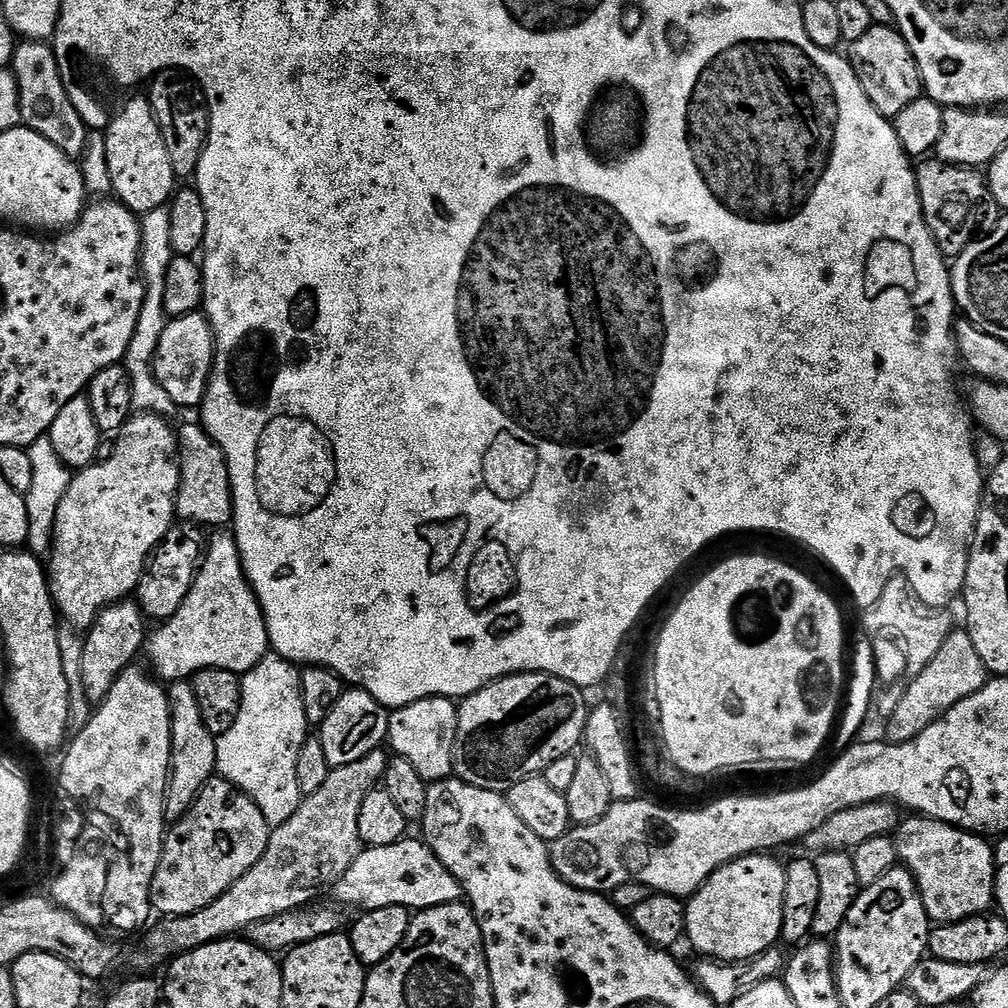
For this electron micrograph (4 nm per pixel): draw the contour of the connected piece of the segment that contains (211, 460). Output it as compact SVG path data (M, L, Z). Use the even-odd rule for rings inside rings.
M203 423L184 424L181 428L177 427L175 433L176 454L180 461L176 516L181 521L203 526L208 530L223 529L232 519L232 483L222 450L213 442Z

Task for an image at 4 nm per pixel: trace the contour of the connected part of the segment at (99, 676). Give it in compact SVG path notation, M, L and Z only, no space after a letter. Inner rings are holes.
M135 599L120 600L116 604L106 606L102 614L87 629L82 646L82 690L88 703L95 706L101 704L110 694L110 686L118 682L118 678L127 668L133 667L136 655L141 655L146 644L146 617Z

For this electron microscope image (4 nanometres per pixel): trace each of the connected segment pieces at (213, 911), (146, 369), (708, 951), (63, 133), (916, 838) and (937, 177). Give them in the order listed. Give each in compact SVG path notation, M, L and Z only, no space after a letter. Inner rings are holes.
M377 750L366 754L366 758L358 758L358 762L350 762L350 766L334 768L321 788L301 799L297 812L288 821L271 829L262 858L258 858L230 890L210 902L210 906L189 916L173 916L161 919L161 924L153 923L144 940L144 953L140 956L144 968L141 969L152 970L148 968L163 965L182 952L192 952L214 940L235 937L251 924L311 905L312 895L323 884L335 885L362 851L358 813L362 811L362 802L366 802L366 794L384 779L390 759L385 752Z
M167 207L150 210L139 217L140 222L140 274L144 282L144 305L142 314L138 314L138 326L134 326L134 338L126 350L122 361L128 372L132 387L132 407L137 413L172 418L178 412L174 398L166 394L162 382L152 369L152 363L162 338L162 330L168 325L169 317L164 309L164 290L166 288L166 270L173 258L170 246L170 214Z
M757 854L754 856L743 856L741 860L730 862L722 866L716 873L710 877L707 882L687 901L684 909L684 934L687 943L692 943L692 948L696 952L701 952L701 957L707 958L712 962L731 962L733 960L749 960L758 954L762 954L768 948L773 947L780 940L780 931L782 930L782 902L786 896L786 874L785 865L779 864L772 854Z
M24 40L17 43L10 69L17 80L23 127L37 131L47 141L58 146L63 154L73 158L83 157L90 129L84 125L82 118L78 118L74 102L70 102L69 85L64 84L66 76L60 70L55 47L42 40Z
M919 814L905 819L894 833L896 855L899 863L911 872L916 880L926 914L933 925L946 925L962 922L972 916L984 916L994 904L996 895L996 857L993 845L987 844L983 835L965 832L941 820L929 820Z
M935 158L921 159L915 170L924 221L944 257L960 256L966 246L996 229L1002 209L989 190L983 171L947 164Z

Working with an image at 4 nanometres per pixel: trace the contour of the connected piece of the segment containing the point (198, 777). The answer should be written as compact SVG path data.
M188 680L169 683L166 691L168 702L172 706L172 767L168 773L168 789L164 795L164 815L169 821L175 822L188 813L192 803L200 797L200 791L217 775L215 756L217 737L210 734L202 718L202 710L198 710L198 698L194 698L194 690Z

